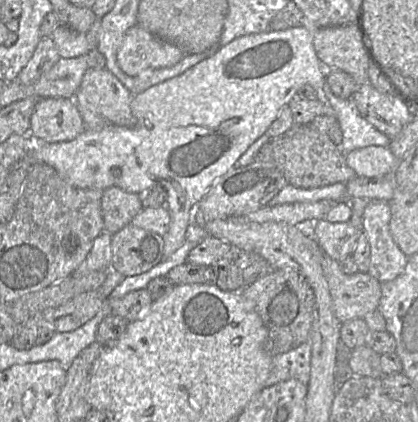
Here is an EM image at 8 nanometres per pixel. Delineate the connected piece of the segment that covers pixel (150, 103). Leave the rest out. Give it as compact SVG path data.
M290 27L238 37L184 73L135 94L131 110L136 119L132 127L107 124L101 129L86 128L75 139L57 143L33 143L28 148L28 165L45 163L53 167L70 185L81 189L118 187L126 192L145 194L159 184L167 192L166 208L170 214L164 239L166 260L184 243L188 225L201 198L213 183L235 166L241 155L266 133L284 105L305 84L311 85L324 106L324 115L335 115L324 93L327 69L313 46L313 29Z

